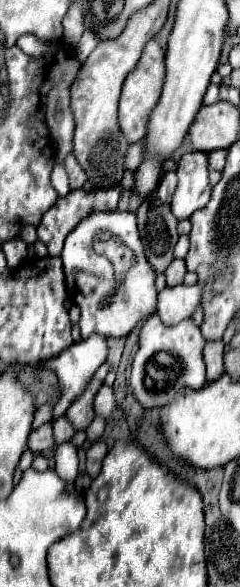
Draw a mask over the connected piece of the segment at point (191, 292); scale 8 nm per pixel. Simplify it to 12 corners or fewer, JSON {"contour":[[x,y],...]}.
{"contour":[[196,283],[158,293],[158,315],[176,325],[194,315],[204,289]]}

